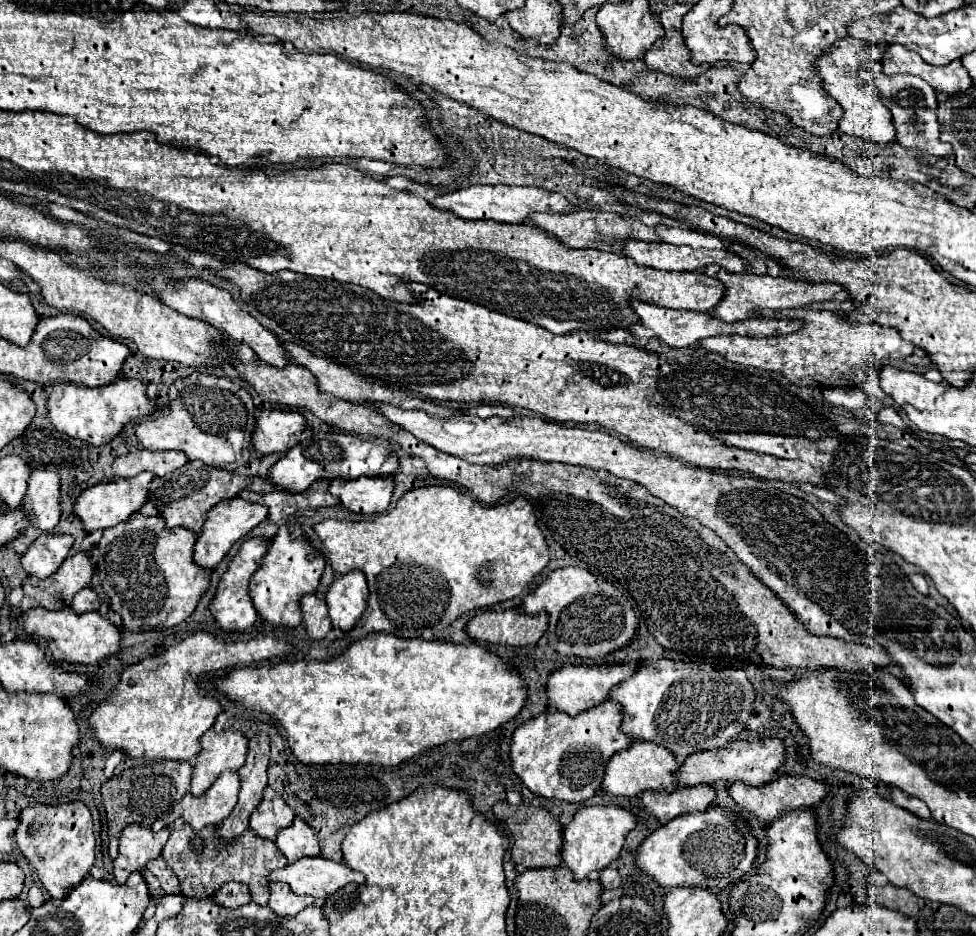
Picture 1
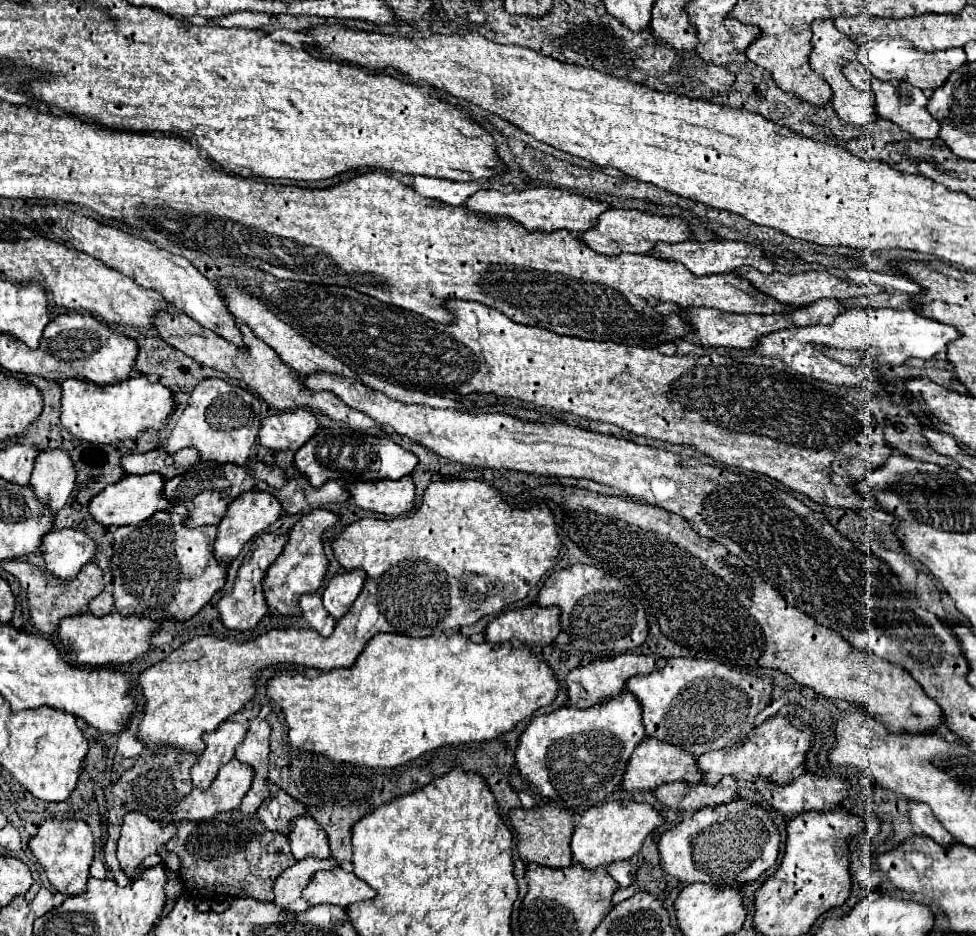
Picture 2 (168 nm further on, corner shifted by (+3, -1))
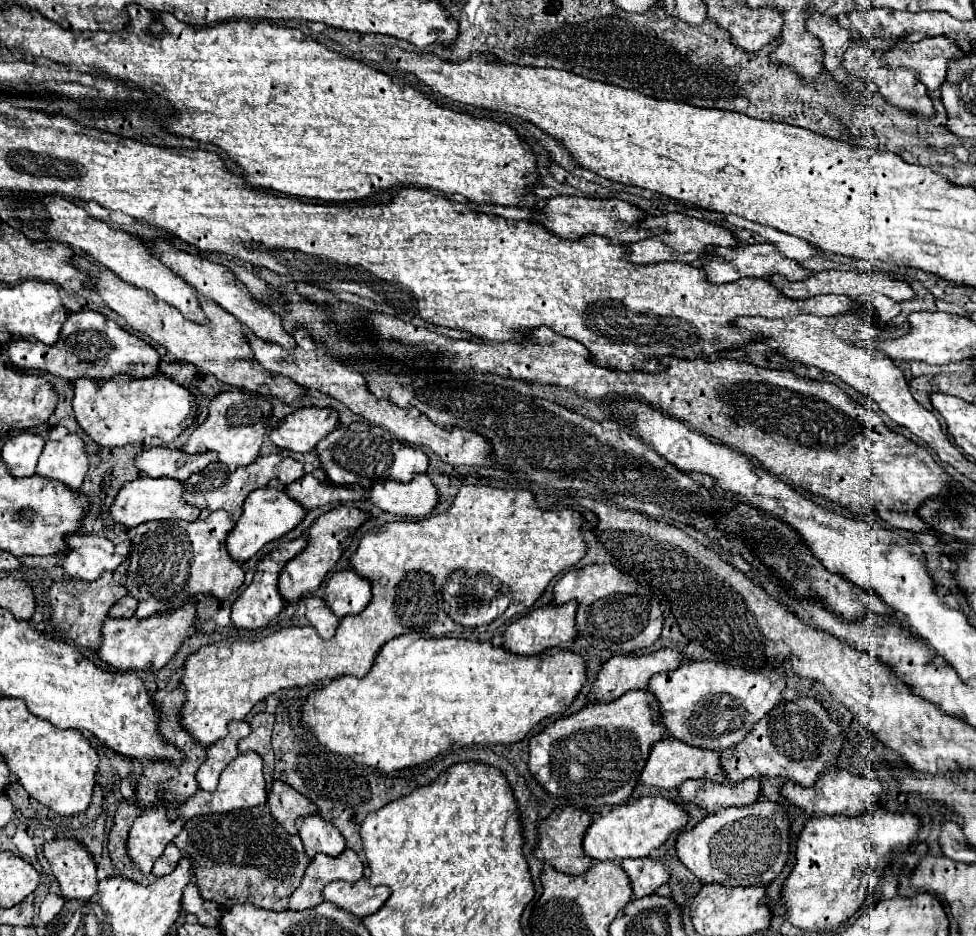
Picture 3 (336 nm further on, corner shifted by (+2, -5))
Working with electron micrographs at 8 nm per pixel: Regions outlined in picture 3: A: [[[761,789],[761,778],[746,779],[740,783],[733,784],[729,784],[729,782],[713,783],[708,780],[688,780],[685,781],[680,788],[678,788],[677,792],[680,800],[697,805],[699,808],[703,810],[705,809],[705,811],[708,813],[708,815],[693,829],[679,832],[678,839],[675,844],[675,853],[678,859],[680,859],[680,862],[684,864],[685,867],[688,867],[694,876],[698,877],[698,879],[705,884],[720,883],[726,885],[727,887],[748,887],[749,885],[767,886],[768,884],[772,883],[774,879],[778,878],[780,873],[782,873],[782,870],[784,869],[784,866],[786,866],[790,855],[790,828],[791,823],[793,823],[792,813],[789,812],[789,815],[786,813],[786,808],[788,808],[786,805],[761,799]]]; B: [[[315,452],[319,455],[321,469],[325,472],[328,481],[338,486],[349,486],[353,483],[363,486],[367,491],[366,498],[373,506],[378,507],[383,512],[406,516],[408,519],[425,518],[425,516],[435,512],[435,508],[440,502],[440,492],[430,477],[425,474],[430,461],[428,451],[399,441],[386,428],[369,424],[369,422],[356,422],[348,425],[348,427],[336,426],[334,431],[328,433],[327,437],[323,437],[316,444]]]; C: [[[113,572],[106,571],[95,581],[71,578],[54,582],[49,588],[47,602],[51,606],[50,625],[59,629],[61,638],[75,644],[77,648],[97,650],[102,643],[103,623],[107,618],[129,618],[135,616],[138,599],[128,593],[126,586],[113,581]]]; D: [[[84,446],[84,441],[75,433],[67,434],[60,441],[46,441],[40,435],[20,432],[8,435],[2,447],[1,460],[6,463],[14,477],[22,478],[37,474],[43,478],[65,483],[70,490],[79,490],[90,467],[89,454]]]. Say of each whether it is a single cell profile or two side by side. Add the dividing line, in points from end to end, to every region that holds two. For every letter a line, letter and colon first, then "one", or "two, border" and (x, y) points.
A: two, border (760, 799), (743, 806), (735, 805), (721, 808), (716, 812), (708, 814)
B: two, border (424, 474), (416, 474), (406, 482), (383, 479), (376, 482), (367, 491)
C: two, border (128, 594), (122, 596), (109, 609), (109, 617)
D: two, border (47, 441), (37, 458), (34, 469), (35, 473)

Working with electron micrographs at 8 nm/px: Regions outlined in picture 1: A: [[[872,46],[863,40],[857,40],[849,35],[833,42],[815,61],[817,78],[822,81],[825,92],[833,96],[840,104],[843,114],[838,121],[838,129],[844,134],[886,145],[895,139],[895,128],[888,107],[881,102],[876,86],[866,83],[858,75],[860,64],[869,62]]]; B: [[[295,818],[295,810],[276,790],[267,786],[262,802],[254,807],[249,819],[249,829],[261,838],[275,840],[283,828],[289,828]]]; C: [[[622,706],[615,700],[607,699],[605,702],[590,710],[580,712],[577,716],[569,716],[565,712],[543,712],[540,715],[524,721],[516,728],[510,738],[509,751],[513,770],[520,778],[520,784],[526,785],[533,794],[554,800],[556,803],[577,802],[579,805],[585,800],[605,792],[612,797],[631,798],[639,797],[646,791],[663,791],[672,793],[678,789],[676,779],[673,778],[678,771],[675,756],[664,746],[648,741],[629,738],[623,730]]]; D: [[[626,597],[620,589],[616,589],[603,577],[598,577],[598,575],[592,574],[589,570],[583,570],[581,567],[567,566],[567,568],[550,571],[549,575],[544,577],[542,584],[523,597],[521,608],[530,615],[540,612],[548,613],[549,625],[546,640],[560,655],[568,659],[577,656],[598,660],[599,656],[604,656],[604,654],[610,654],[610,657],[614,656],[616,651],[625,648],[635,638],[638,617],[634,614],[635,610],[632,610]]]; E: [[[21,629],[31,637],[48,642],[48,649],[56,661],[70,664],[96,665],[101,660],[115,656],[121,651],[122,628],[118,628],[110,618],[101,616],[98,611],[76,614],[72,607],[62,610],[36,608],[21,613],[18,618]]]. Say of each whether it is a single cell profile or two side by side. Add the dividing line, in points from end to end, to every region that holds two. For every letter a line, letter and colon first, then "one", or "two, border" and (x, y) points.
A: one
B: one
C: two, border (633, 741), (629, 746), (618, 751), (607, 762), (600, 783), (601, 791)
D: one
E: one

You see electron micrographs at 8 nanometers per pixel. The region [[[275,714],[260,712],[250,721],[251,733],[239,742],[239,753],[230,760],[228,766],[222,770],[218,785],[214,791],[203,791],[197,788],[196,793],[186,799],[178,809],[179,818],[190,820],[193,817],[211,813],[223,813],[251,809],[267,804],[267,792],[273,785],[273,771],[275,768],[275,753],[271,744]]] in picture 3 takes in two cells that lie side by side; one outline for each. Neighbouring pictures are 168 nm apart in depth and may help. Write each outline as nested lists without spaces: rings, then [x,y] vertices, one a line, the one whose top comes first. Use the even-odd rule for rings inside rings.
[[[260,712],[250,721],[251,733],[239,742],[239,752],[255,751],[263,760],[263,777],[267,792],[273,785],[273,771],[275,768],[275,753],[271,744],[275,714]]]
[[[255,751],[239,752],[238,756],[230,760],[228,766],[222,770],[218,785],[214,791],[203,791],[197,788],[196,793],[186,799],[178,809],[179,818],[190,820],[193,817],[211,813],[223,813],[251,809],[267,804],[267,789],[263,777],[263,760]]]

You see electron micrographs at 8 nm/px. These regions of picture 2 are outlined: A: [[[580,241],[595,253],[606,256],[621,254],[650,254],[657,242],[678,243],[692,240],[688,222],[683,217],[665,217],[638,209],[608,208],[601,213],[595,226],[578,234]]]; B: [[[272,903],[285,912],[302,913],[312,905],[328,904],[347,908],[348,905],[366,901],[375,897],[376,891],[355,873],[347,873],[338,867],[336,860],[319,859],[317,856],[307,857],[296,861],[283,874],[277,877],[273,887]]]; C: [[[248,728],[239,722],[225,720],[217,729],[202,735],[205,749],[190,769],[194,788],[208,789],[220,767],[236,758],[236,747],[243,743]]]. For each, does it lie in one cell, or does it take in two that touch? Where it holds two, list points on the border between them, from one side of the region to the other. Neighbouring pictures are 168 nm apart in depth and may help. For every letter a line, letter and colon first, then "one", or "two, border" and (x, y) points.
A: one
B: two, border (337, 866), (332, 869), (320, 869), (304, 885), (300, 892), (310, 905)
C: one

